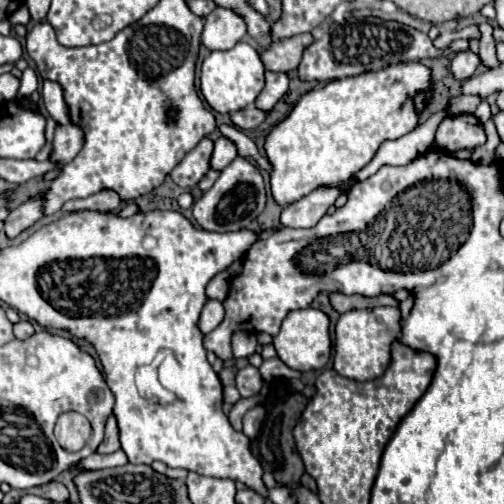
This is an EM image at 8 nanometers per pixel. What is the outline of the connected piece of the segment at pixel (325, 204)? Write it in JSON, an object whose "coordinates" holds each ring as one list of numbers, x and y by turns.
{"coordinates":[[350,178,342,186,316,188,316,192,310,192,308,196,300,198,298,202,292,202,282,210,282,226,312,228,326,214,326,210,336,202,336,198,340,194,348,194,354,184,356,178]]}

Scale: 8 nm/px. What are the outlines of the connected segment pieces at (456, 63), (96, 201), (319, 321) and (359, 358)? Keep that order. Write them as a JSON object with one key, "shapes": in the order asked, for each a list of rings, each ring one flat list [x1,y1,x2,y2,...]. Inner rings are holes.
{"shapes":[[[466,50,466,52,458,52,458,54,454,56,450,70,452,70,452,76,454,76,458,82,464,82,464,80,468,80,468,78,474,76,474,72,476,72,478,66,480,66,478,54]],[[100,190,88,198,70,200,62,206,64,212,78,212,78,210,100,210,100,212,116,212,120,208,120,196,114,190]],[[304,308,304,310,292,310,282,322,280,334,274,338,274,348,278,352,278,358,284,360,292,370,308,372,308,370,320,370,328,364,332,354,332,340,330,340,330,318,316,308]],[[380,306,372,310,350,310,336,324,334,370,346,378,364,382,380,378,390,364,392,342,400,336,400,308]]]}

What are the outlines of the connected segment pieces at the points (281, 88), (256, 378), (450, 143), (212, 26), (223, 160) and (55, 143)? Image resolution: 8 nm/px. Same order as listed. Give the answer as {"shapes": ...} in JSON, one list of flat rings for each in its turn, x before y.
{"shapes":[[[266,72,266,84,262,88,262,94,256,98,256,108,260,110,272,110,274,104,286,94,288,90,288,76,280,72]],[[254,366,242,368,236,376,236,388,238,388,240,396,254,396,262,390,262,386,264,386,264,380,262,380,258,368,254,368]],[[460,114,460,116,446,116,436,132,436,146,444,152,456,152,456,150,474,150,476,146,482,146,486,142,484,128,480,120,472,114]],[[216,8,204,18,202,44,208,50,228,50,234,48,246,36,244,20,226,8]],[[220,136,216,142,214,142,214,154,212,154,212,168,214,170,224,170,234,158,236,158,236,144,226,138,226,136]],[[76,124,56,126,56,134,52,140,50,162,61,162,64,165,71,162,84,144,84,134]]]}

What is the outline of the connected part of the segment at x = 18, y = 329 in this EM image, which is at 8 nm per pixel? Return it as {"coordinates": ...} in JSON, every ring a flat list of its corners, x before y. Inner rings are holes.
{"coordinates":[[20,320,14,324,14,336,20,340,26,340,28,336,34,334,34,326,28,320]]}

